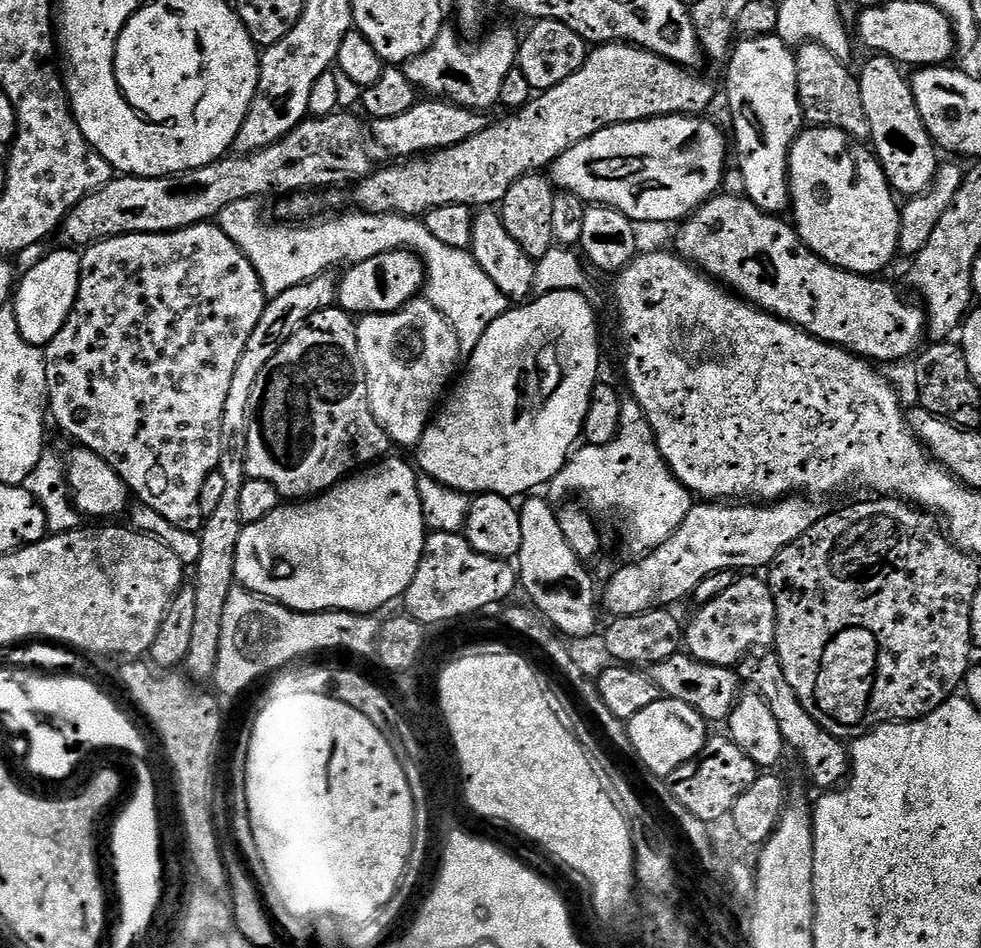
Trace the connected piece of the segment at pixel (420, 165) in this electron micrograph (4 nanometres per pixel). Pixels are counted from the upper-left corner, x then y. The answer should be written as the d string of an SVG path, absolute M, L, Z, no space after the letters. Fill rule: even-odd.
M602 44L593 47L584 65L566 82L533 95L525 108L513 111L505 120L489 123L486 130L458 142L458 146L442 148L435 152L392 162L389 168L377 167L372 175L355 185L355 207L362 212L397 212L400 216L423 217L438 206L466 204L469 206L496 206L503 201L506 190L518 178L547 169L566 150L578 142L606 130L611 124L629 124L639 120L652 120L656 116L703 115L714 98L714 88L699 73L686 69L652 52L637 48L635 44Z

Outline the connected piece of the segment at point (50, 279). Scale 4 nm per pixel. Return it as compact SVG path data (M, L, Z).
M64 246L61 252L52 252L42 257L25 276L23 273L19 277L14 292L14 307L18 330L26 342L47 346L58 334L58 330L62 330L66 318L70 318L70 310L78 298L80 257L79 251Z

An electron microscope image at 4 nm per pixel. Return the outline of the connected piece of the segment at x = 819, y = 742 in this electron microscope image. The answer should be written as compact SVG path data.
M768 650L763 654L745 656L738 665L740 679L766 698L770 710L774 710L774 719L778 722L778 730L782 730L782 738L789 749L796 748L798 755L804 759L808 767L808 776L820 790L832 790L845 783L850 772L850 748L839 740L835 731L820 725L813 713L807 712L798 702L798 694L794 694L794 686L786 682L786 674L782 672L782 662L775 651Z

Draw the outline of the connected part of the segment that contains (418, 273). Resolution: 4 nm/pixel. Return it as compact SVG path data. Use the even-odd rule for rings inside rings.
M404 248L378 254L369 260L351 265L336 285L336 304L346 312L353 314L371 314L374 312L393 312L403 304L417 299L426 284L424 264L414 252Z

